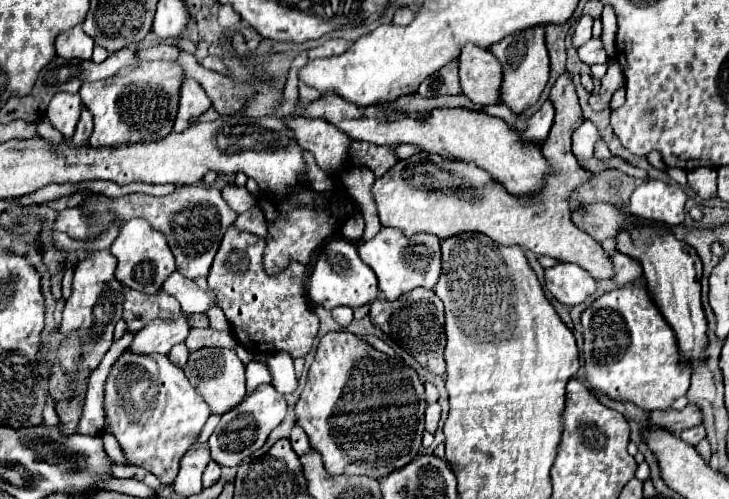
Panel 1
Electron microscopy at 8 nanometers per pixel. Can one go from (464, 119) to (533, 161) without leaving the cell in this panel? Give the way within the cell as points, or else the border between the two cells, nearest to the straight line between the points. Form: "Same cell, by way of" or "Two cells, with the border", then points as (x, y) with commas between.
Same cell, by way of (497, 147)

